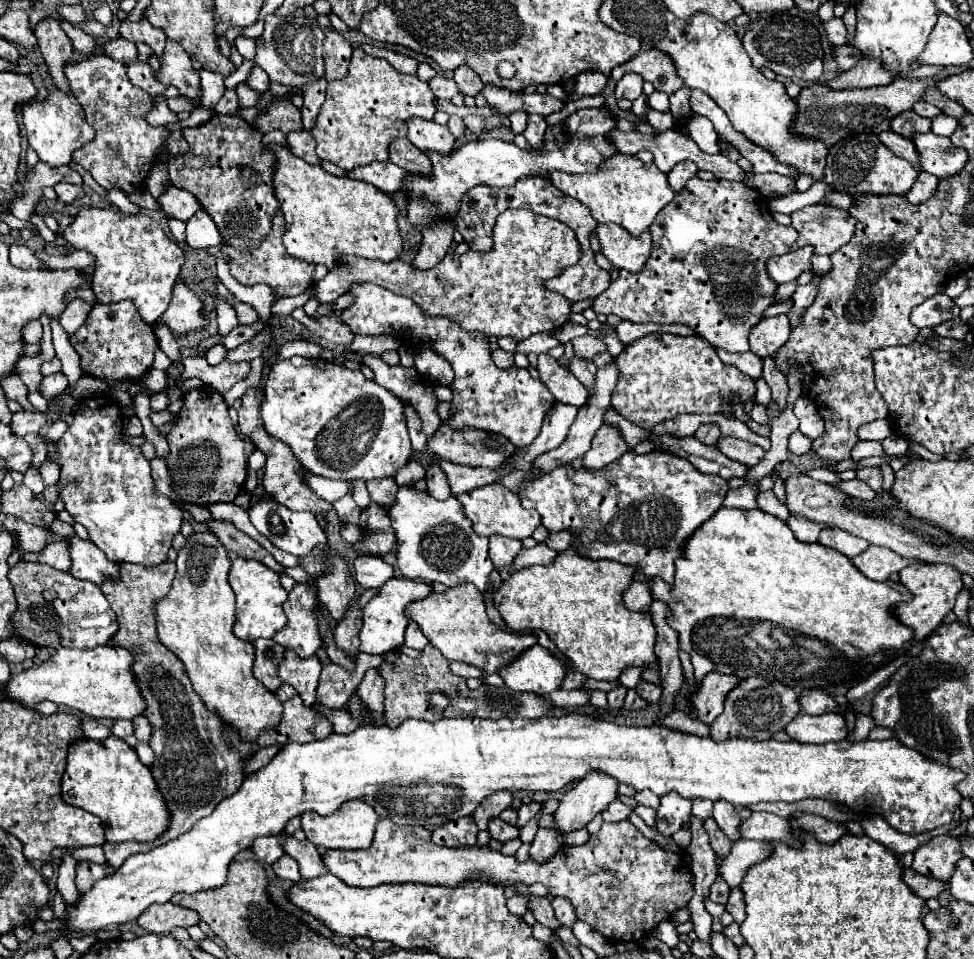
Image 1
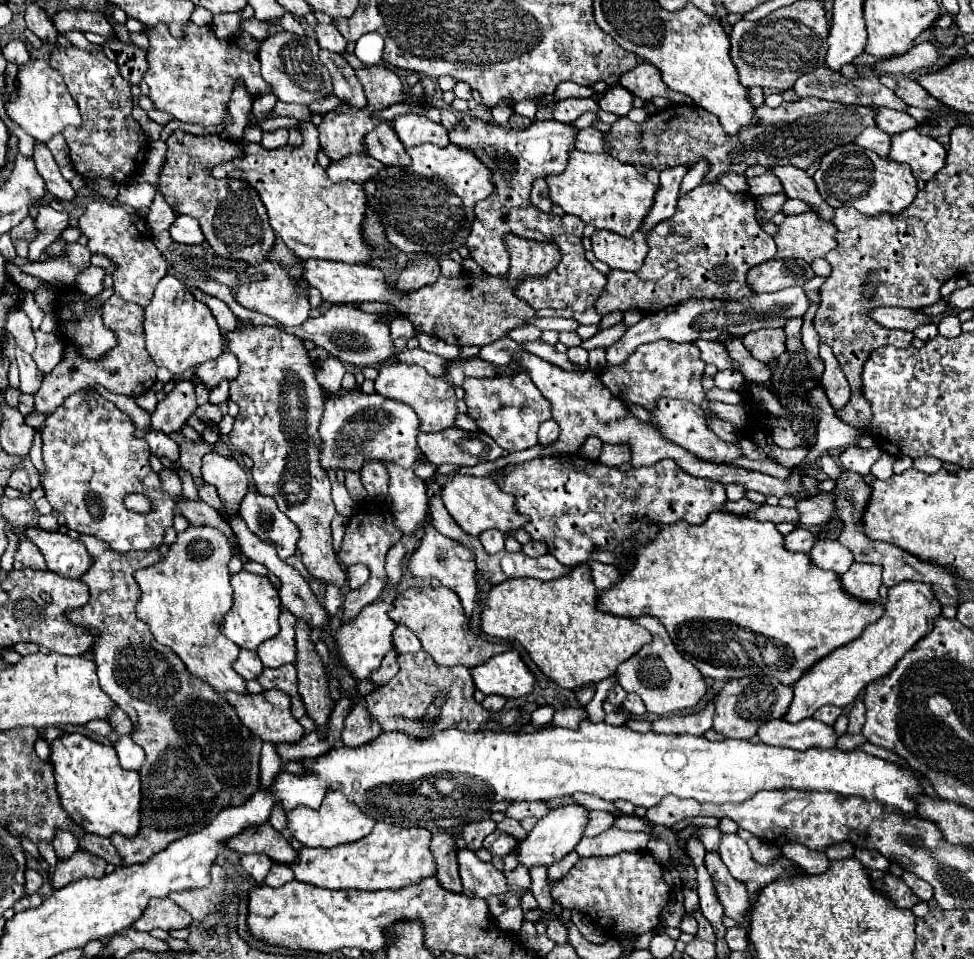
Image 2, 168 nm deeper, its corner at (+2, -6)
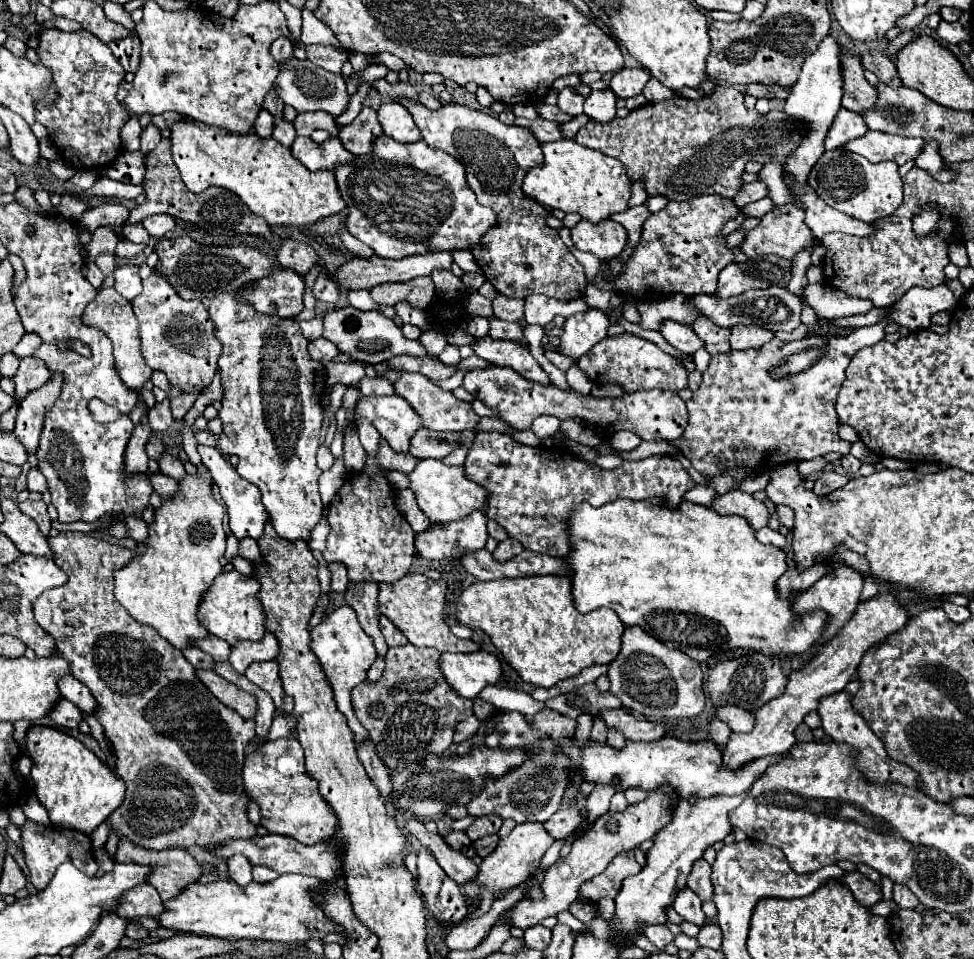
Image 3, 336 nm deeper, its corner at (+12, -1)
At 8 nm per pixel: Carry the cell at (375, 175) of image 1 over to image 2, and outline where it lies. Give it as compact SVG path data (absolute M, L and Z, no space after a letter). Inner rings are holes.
M350 153L338 161L332 161L326 169L330 181L344 181L350 179L354 183L364 183L364 179L370 179L376 175L376 171L382 169L382 163L372 159L370 155L362 153Z

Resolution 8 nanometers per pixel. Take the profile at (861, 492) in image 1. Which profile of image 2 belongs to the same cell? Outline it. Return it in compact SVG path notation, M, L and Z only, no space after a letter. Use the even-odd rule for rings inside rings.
M818 493L812 499L802 499L796 503L800 523L804 525L824 525L828 519L836 517L834 497L830 493Z

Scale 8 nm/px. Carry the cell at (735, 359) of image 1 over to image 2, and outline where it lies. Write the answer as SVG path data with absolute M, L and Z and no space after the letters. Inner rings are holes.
M696 339L694 345L700 349L700 357L706 363L716 365L718 369L734 369L732 367L732 359L728 359L728 353L724 351L724 347L716 341L706 341L706 339Z

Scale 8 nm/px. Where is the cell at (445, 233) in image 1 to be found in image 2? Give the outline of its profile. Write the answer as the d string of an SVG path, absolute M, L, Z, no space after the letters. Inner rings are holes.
M410 255L410 263L398 275L394 289L398 293L410 293L410 291L416 291L418 287L436 283L438 277L440 277L438 259L430 255Z

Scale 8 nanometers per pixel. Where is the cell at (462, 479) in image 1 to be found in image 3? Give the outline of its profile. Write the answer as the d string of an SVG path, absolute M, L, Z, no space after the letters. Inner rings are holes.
M540 416L536 422L538 422L538 426L532 424L532 430L534 430L534 434L538 434L538 438L554 436L560 430L560 420L554 416Z

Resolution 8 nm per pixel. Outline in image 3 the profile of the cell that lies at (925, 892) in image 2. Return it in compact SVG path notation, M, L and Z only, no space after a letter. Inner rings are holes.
M894 884L894 896L892 898L900 908L906 908L906 910L912 910L918 906L918 898L914 898L914 894L910 894L910 890L906 890L906 886Z

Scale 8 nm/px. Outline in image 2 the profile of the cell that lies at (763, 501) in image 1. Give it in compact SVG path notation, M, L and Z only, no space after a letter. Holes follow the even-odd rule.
M740 499L740 501L726 501L724 503L724 511L728 513L736 513L736 515L744 515L748 511L754 511L756 503L748 501L748 499Z

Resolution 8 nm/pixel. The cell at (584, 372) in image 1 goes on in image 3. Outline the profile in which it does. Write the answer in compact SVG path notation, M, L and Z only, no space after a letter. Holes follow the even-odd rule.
M490 318L490 328L492 328L494 340L512 340L512 342L520 342L522 346L528 346L524 340L524 328L520 322L504 322L498 318Z

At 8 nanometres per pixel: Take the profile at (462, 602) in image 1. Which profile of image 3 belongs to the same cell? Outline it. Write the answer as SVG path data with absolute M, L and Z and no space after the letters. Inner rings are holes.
M406 574L398 582L380 584L378 592L378 610L382 616L394 622L396 628L414 644L430 646L440 652L478 652L480 646L474 640L460 640L450 634L448 624L444 622L444 604L446 604L446 582L430 580L424 574Z

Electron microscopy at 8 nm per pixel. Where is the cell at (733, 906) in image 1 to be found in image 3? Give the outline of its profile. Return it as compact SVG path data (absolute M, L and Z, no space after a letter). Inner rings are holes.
M700 858L698 862L694 862L692 866L692 872L690 872L690 878L688 878L688 888L698 894L700 900L712 900L714 896L714 886L710 882L710 864Z

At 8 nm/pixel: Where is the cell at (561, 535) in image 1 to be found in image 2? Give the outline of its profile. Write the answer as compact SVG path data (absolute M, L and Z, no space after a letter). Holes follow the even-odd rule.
M528 541L522 547L522 553L528 555L528 557L540 557L540 555L548 553L548 547L544 547L544 543L538 543L538 541Z

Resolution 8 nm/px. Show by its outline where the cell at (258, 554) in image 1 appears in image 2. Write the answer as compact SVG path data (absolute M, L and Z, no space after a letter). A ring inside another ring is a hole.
M180 497L180 499L176 499L176 509L178 509L178 513L182 513L188 519L188 523L218 527L220 531L224 531L224 535L230 537L230 541L234 539L234 533L232 533L230 525L224 521L224 517L216 509L208 507L204 501L190 501L186 497Z

